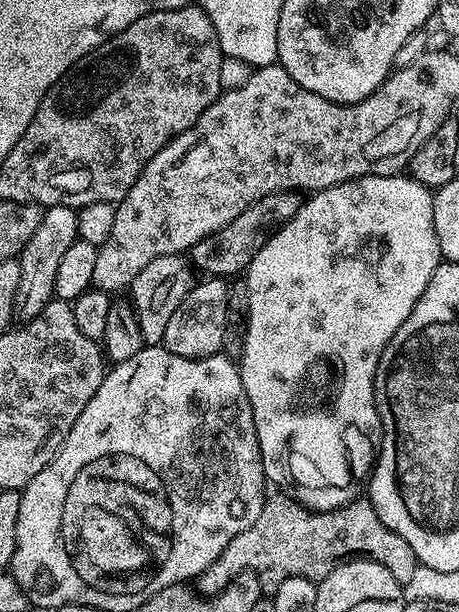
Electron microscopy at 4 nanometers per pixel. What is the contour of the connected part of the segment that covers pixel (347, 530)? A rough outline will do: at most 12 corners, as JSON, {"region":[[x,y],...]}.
{"region":[[274,493],[198,576],[251,571],[263,592],[361,559],[403,585],[412,545],[369,498],[311,513]]}

